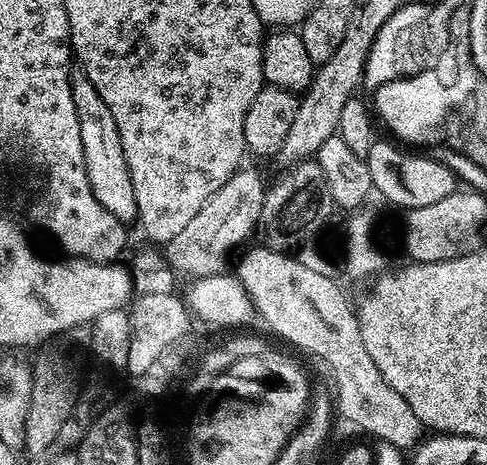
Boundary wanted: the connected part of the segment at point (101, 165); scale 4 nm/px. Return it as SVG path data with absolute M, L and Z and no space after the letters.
M79 64L71 66L71 94L73 108L77 110L77 124L81 126L81 147L85 151L85 171L89 175L89 185L97 195L97 201L117 220L131 223L138 218L137 195L133 195L133 179L125 163L125 151L121 147L121 131L109 112L105 99L97 95L97 87L89 81L89 75Z

